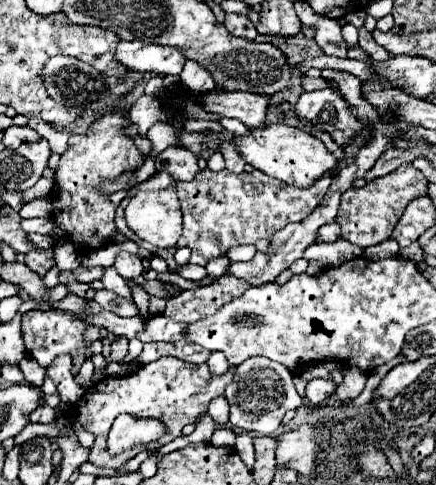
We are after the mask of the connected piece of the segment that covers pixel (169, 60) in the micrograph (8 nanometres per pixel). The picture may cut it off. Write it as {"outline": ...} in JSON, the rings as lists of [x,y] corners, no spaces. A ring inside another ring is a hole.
{"outline":[[[119,40],[115,60],[129,70],[147,70],[157,74],[179,74],[183,70],[183,54],[175,48],[159,48],[139,40]]]}

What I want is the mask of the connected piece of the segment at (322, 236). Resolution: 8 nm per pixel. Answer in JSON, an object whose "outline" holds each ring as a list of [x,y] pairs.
{"outline":[[[331,222],[331,224],[325,224],[325,226],[319,228],[317,242],[335,242],[339,236],[341,236],[339,224],[337,222]]]}

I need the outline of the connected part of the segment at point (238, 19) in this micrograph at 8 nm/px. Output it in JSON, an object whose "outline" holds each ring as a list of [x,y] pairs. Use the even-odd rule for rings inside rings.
{"outline":[[[227,14],[227,18],[225,18],[223,24],[225,24],[225,28],[229,30],[229,34],[233,34],[233,36],[247,38],[247,40],[255,40],[255,36],[257,36],[257,30],[255,30],[253,22],[251,22],[247,16]]]}

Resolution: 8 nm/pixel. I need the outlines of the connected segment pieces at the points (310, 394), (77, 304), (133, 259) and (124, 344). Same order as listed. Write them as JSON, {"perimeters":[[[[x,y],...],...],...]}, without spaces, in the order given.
{"perimeters":[[[[323,378],[311,380],[307,384],[307,398],[311,404],[321,404],[327,398],[331,398],[335,394],[335,390],[337,390],[337,384],[331,378],[329,380],[323,380]]],[[[67,294],[67,298],[65,298],[65,300],[61,300],[61,302],[57,302],[55,306],[57,306],[59,310],[79,312],[79,308],[83,308],[83,304],[87,304],[87,300],[85,300],[85,298],[79,298],[79,296],[75,296],[75,294]]],[[[121,252],[121,254],[117,256],[115,268],[119,270],[119,274],[121,274],[125,280],[137,278],[137,276],[143,272],[141,258],[139,258],[137,254],[129,254],[129,252]]],[[[118,336],[111,345],[111,354],[108,359],[108,364],[111,362],[119,362],[128,353],[128,339],[123,336]]]]}

